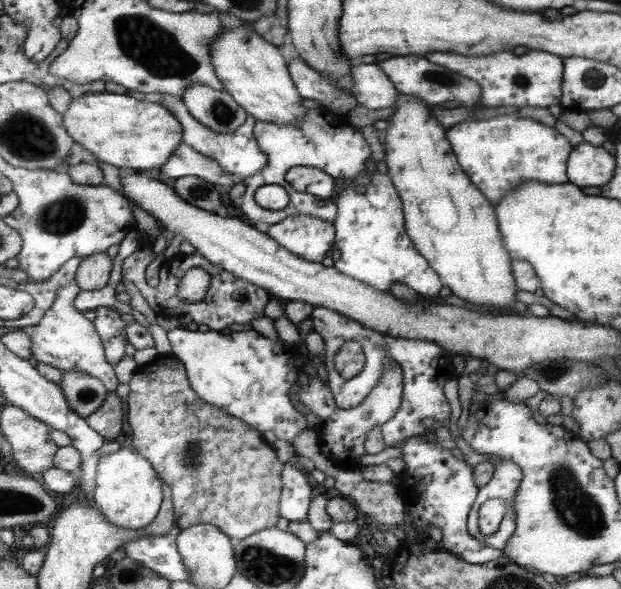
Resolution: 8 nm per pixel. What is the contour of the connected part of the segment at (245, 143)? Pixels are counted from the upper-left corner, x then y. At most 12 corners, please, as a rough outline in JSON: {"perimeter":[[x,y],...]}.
{"perimeter":[[163,95],[185,127],[183,143],[241,179],[267,171],[249,117],[235,135],[195,119],[183,97]]}

